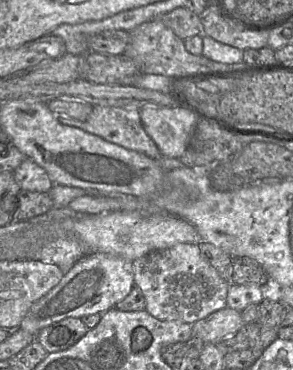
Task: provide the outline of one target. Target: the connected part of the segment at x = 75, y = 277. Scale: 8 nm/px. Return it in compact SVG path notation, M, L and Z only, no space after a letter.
M107 253L86 254L74 263L57 286L32 305L19 328L37 338L43 328L63 319L82 319L115 308L133 287L134 274L131 262Z

